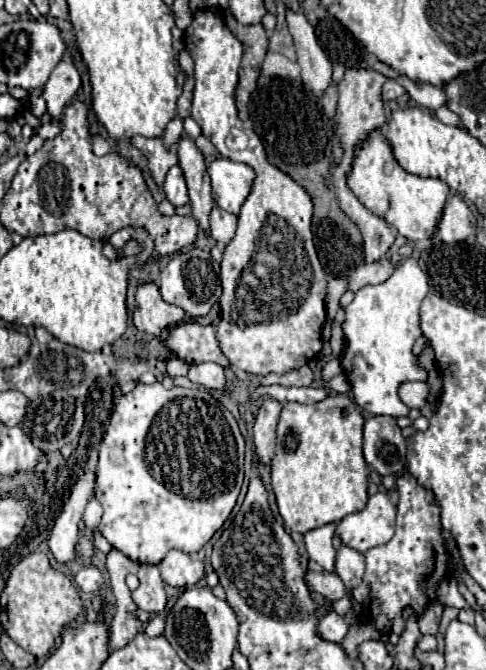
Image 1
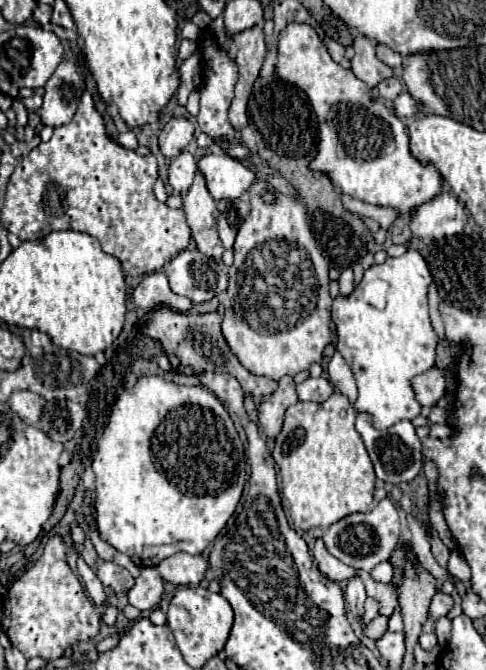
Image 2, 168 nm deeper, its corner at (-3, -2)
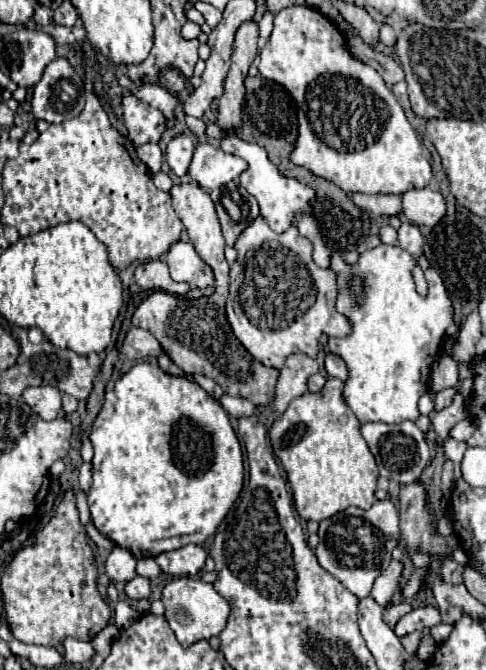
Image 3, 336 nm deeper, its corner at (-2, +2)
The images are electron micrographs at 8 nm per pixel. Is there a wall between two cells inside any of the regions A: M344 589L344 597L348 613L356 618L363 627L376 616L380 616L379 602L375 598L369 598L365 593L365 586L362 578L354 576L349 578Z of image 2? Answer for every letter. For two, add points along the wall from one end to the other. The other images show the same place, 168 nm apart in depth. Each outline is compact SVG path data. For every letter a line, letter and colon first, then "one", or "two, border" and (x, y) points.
A: two, border (367, 596), (361, 615), (361, 619), (365, 623)

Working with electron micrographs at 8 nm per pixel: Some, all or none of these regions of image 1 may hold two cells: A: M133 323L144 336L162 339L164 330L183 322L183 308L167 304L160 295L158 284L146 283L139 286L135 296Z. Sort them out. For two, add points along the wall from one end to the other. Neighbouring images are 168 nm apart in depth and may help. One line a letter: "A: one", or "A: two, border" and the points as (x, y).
A: one

